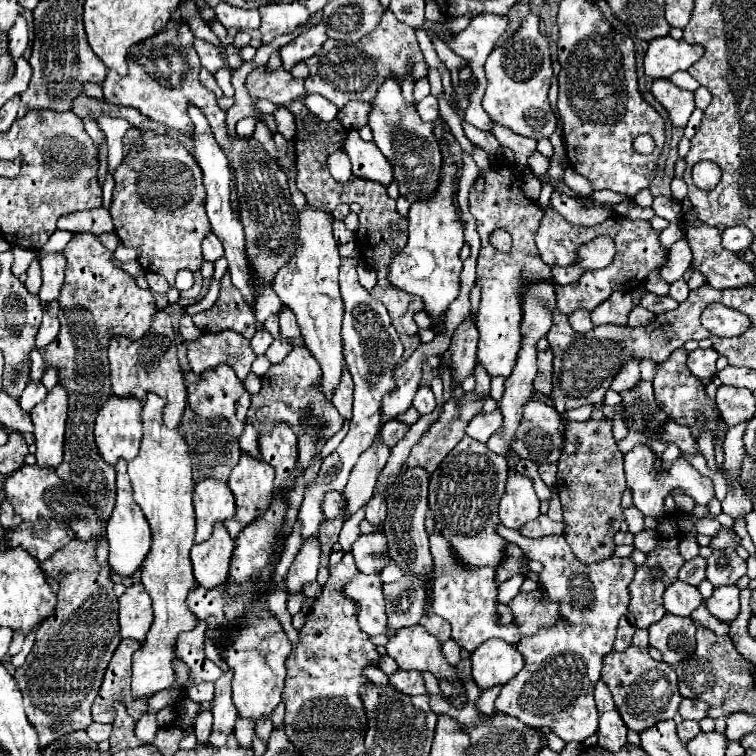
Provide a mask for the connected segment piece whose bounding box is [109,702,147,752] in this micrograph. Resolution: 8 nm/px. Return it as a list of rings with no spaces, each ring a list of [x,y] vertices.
[[[115,702],[115,720],[111,722],[113,732],[109,738],[109,752],[119,752],[119,750],[129,750],[129,748],[137,748],[137,746],[145,746],[147,742],[139,740],[135,736],[135,720],[127,714],[127,708],[123,706],[123,702]]]

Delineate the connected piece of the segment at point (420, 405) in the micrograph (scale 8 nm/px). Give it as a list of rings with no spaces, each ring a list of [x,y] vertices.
[[[421,386],[421,388],[417,390],[417,394],[415,394],[415,398],[413,398],[413,408],[415,408],[421,416],[431,414],[431,412],[435,410],[435,396],[433,396],[431,388]]]

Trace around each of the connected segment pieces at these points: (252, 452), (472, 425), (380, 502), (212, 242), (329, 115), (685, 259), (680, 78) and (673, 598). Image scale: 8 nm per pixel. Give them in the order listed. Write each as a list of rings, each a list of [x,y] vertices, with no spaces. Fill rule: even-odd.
[[[245,426],[243,430],[243,436],[239,440],[239,446],[241,446],[241,452],[251,456],[251,458],[261,458],[259,456],[259,432],[253,430],[253,426]]]
[[[499,410],[491,412],[491,414],[481,412],[469,422],[467,436],[471,436],[471,438],[475,438],[475,440],[485,444],[501,428],[501,424],[503,424],[503,416],[499,414]]]
[[[385,494],[375,496],[375,498],[367,504],[365,520],[371,522],[373,526],[381,526],[381,524],[385,522]]]
[[[209,234],[205,240],[203,240],[203,260],[207,262],[215,262],[217,258],[223,256],[223,246],[219,242],[219,238],[215,234]]]
[[[307,94],[307,96],[301,98],[301,102],[309,108],[311,114],[315,114],[315,116],[317,116],[319,120],[323,120],[323,122],[331,122],[331,120],[335,120],[337,114],[339,114],[339,110],[337,110],[327,98],[317,96],[317,94]]]
[[[679,240],[671,246],[669,250],[669,262],[667,266],[661,268],[661,276],[667,280],[667,282],[675,282],[679,278],[683,278],[683,274],[689,270],[691,266],[691,248],[687,244],[687,240]]]
[[[675,72],[671,78],[669,78],[677,88],[683,88],[683,90],[689,90],[689,92],[695,92],[699,88],[699,82],[689,74],[689,72]]]
[[[677,580],[671,586],[667,586],[663,600],[665,600],[667,612],[671,612],[675,616],[691,616],[703,602],[703,596],[699,594],[699,590],[695,586]]]

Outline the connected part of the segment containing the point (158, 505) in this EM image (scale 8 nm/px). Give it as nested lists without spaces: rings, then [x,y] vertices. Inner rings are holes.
[[[149,394],[143,404],[143,442],[137,458],[129,464],[129,478],[133,486],[133,498],[141,506],[153,534],[153,544],[141,566],[141,582],[153,600],[155,618],[141,648],[133,654],[133,682],[131,696],[153,696],[175,684],[175,642],[181,632],[189,632],[197,626],[195,614],[187,606],[187,594],[195,588],[189,550],[195,536],[193,514],[193,472],[189,460],[189,448],[179,430],[167,430],[161,420],[165,400],[157,394]]]

